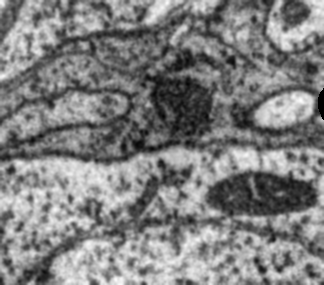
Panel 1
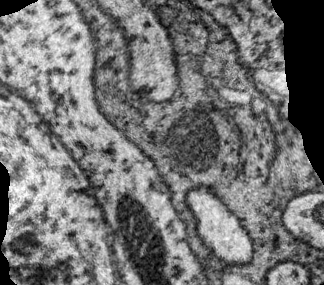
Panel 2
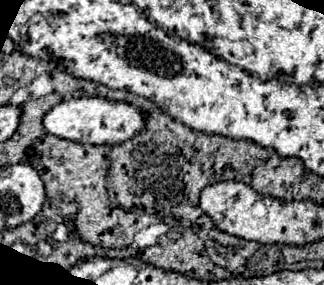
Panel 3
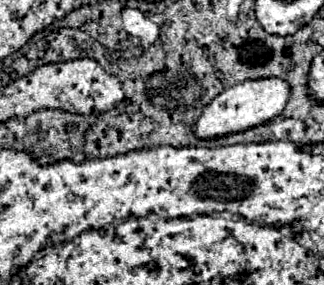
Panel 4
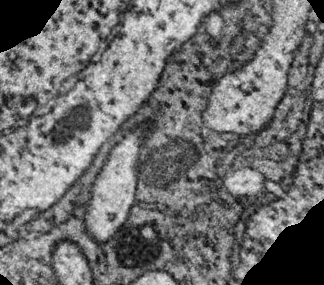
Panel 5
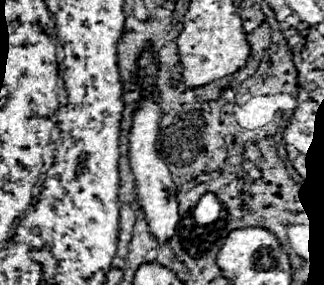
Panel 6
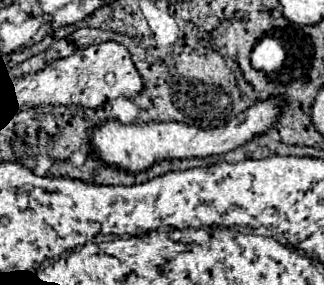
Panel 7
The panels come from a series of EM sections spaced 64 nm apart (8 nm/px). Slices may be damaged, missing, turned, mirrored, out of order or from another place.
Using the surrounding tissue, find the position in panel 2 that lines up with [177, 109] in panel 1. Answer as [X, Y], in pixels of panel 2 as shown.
[187, 139]

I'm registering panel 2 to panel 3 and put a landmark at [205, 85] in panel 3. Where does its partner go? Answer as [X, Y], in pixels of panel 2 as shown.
[112, 172]

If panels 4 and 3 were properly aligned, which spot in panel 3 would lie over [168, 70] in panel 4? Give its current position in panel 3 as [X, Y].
[154, 194]

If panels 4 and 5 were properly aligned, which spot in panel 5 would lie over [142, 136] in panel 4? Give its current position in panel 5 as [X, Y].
[161, 109]

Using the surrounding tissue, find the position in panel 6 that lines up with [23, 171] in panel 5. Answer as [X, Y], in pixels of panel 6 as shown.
[72, 235]

